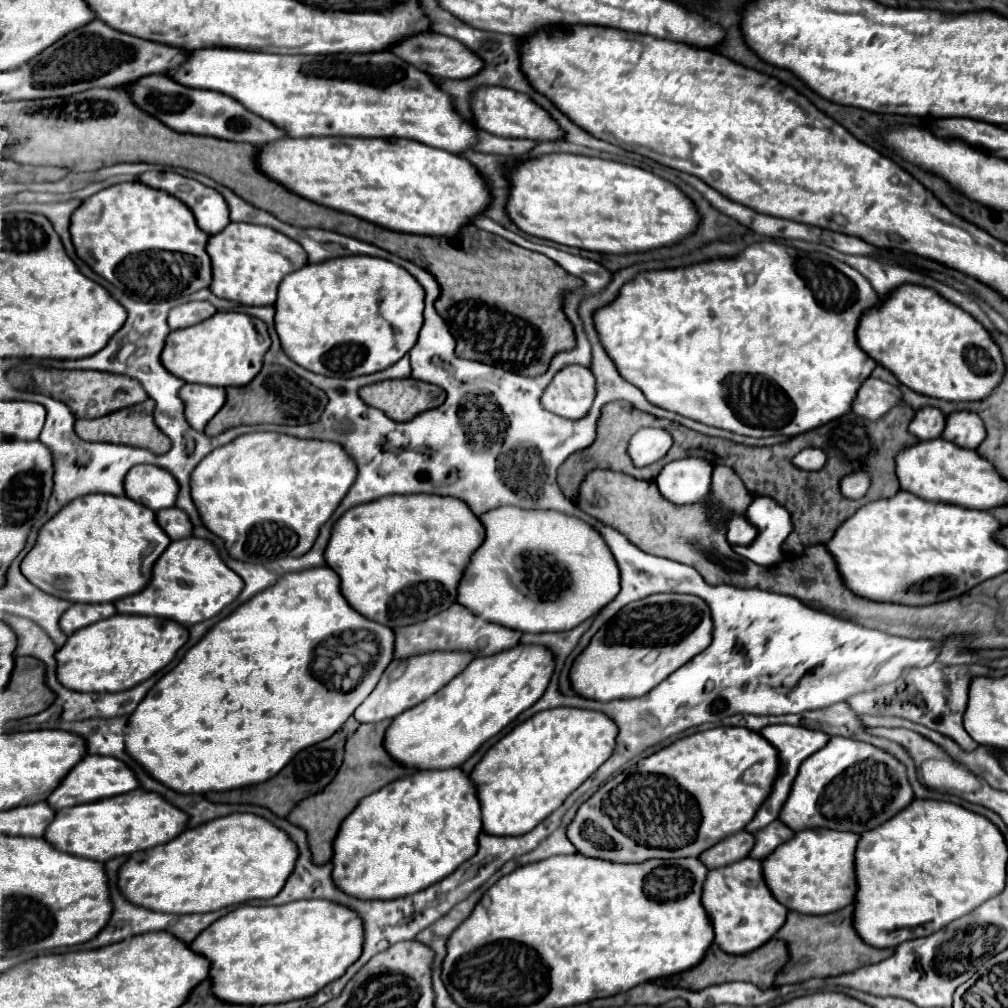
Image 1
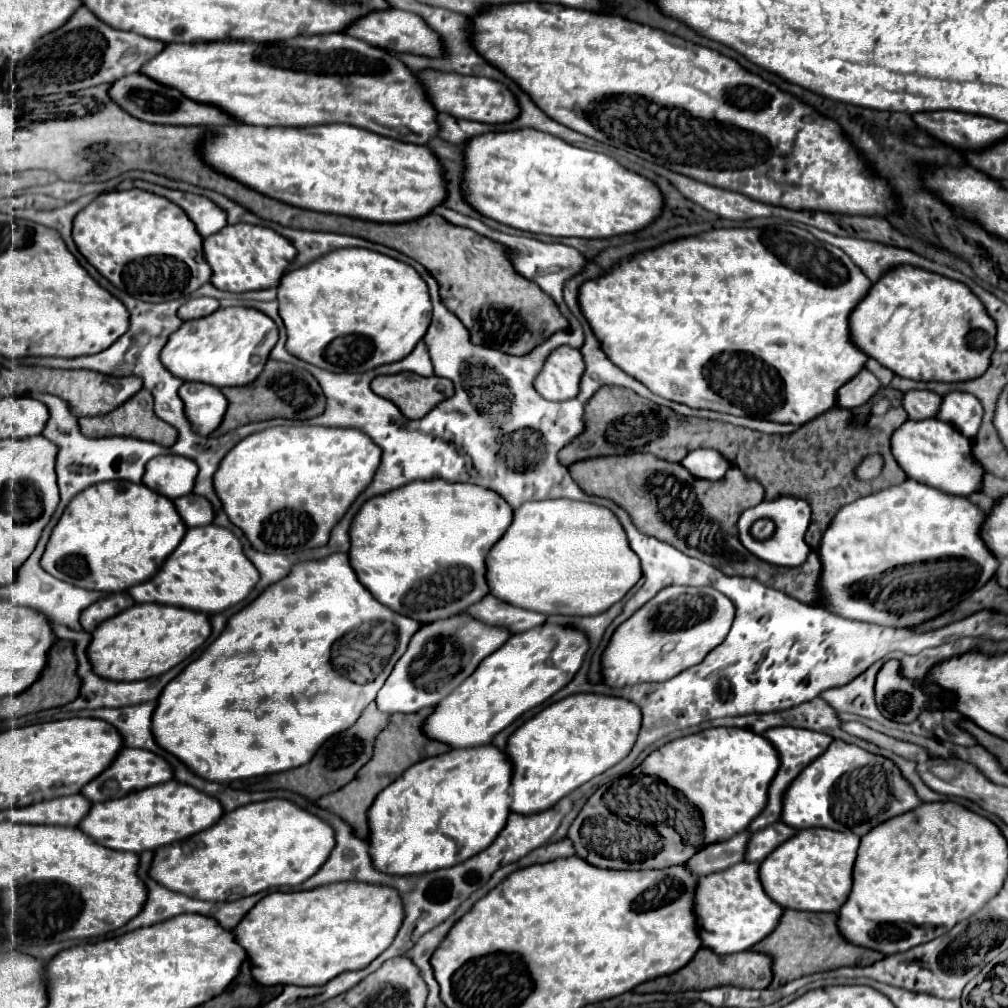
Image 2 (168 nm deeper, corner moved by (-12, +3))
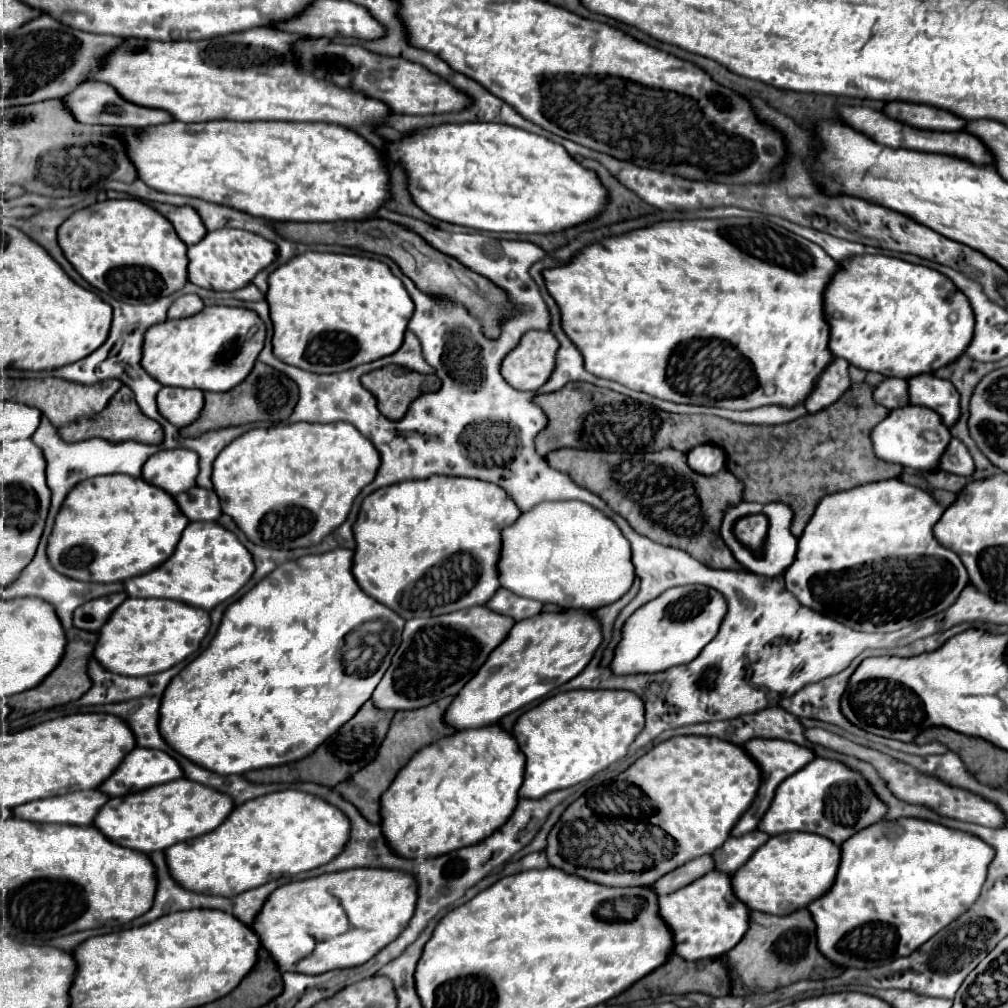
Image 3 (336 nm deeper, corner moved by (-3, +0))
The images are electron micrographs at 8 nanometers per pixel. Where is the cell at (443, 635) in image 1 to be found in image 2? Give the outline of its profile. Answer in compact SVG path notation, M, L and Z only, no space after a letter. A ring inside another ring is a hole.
M492 594L484 596L482 602L478 602L476 606L470 606L468 614L474 614L474 618L480 618L482 622L488 622L492 626L494 624L508 626L514 634L530 630L530 628L540 626L540 624L546 622L546 614L512 606L504 600L498 600Z

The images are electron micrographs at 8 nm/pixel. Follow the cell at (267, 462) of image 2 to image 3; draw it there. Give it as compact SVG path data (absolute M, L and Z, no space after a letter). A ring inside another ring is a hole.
M289 423L289 425L275 425L275 427L269 427L269 429L251 429L251 431L243 433L241 437L237 437L235 441L231 441L223 449L223 453L219 453L219 457L215 459L211 481L213 481L213 489L221 497L223 513L229 515L237 523L237 527L247 535L247 539L251 543L263 545L263 547L271 547L271 549L297 549L297 547L317 545L325 535L329 535L333 529L337 529L347 519L347 513L349 513L349 509L353 505L353 499L359 495L359 491L367 483L373 481L377 467L379 467L379 451L351 423L327 423L327 425L319 425L319 423Z

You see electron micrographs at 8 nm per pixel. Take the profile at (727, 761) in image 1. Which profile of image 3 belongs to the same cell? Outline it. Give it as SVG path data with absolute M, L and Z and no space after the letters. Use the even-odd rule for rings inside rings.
M673 737L655 745L613 781L591 787L577 801L573 801L551 829L545 853L553 867L593 883L611 887L653 885L659 877L681 867L683 863L719 849L719 845L729 839L739 817L751 807L757 789L759 767L741 745L719 741L719 737ZM651 825L671 835L671 839L663 841L653 837Z

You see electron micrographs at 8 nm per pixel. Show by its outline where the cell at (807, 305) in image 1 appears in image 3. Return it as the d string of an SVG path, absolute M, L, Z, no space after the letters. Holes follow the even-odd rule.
M693 219L693 221L661 221L631 233L609 237L599 243L585 247L569 265L543 271L547 281L549 295L557 301L563 319L563 331L575 343L585 359L585 369L597 377L617 381L633 391L643 391L657 399L687 403L687 405L705 405L721 407L733 411L749 411L765 405L777 407L797 407L807 401L807 393L815 389L819 373L835 359L829 351L829 325L823 311L823 293L825 285L831 281L833 273L839 269L839 263L833 261L819 245L767 221L767 219Z

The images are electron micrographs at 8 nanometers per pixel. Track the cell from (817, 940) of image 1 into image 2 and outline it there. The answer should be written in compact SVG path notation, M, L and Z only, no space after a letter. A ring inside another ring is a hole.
M784 910L776 930L752 946L752 952L760 952L772 958L772 982L770 988L778 988L778 984L788 984L800 976L834 970L840 966L866 966L882 958L880 952L854 946L846 942L836 926L836 914L830 912L798 912L798 910Z

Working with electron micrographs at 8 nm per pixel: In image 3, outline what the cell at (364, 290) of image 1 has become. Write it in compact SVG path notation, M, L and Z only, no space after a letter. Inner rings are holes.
M303 253L269 277L273 353L311 373L343 373L387 357L403 345L415 305L403 281L377 259L339 253Z

